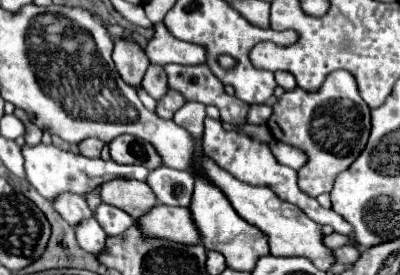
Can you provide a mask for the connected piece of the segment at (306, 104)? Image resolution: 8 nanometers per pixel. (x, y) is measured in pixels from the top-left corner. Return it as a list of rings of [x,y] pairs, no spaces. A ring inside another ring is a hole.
[[[346,70],[332,72],[316,92],[304,92],[300,86],[286,92],[272,110],[268,120],[272,136],[300,148],[308,156],[308,164],[298,172],[298,184],[312,198],[330,192],[336,176],[360,156],[368,142],[370,108],[360,98],[354,76]]]

